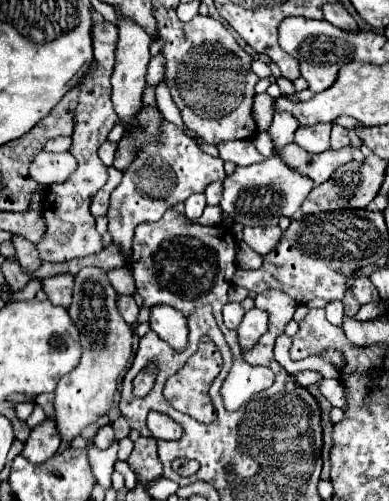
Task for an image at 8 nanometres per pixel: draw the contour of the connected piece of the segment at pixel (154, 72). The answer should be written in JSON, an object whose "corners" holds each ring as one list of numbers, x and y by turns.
{"corners":[[156,54,152,56,150,64,148,64,148,78,146,78,146,84,156,88,158,84,164,82,164,54]]}

